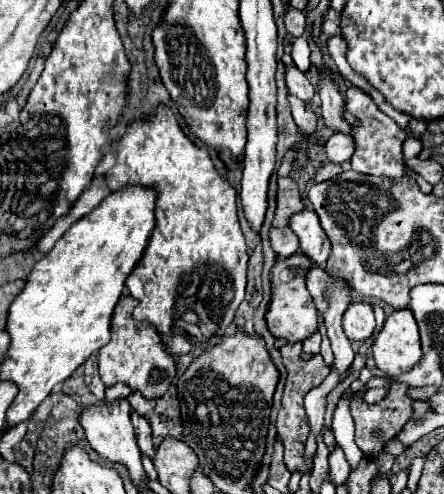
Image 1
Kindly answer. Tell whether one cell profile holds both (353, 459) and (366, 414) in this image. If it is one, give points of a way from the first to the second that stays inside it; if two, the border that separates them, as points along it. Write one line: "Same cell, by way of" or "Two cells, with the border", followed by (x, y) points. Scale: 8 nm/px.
Two cells, with the border (351, 400), (350, 412), (355, 426), (354, 440), (357, 444), (357, 447), (359, 447), (364, 456)

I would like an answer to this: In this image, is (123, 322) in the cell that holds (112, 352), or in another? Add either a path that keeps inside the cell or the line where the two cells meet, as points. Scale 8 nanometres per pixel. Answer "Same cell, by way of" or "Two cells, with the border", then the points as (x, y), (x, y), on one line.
Same cell, by way of (115, 327)

